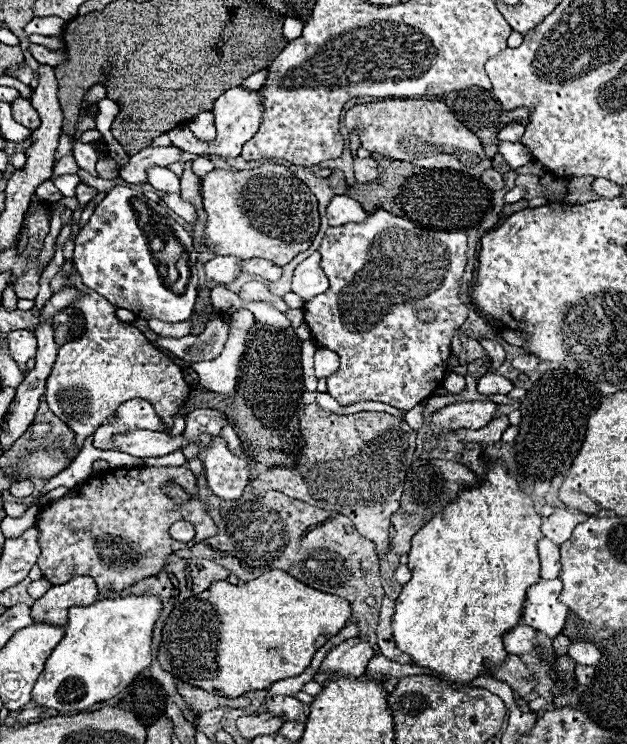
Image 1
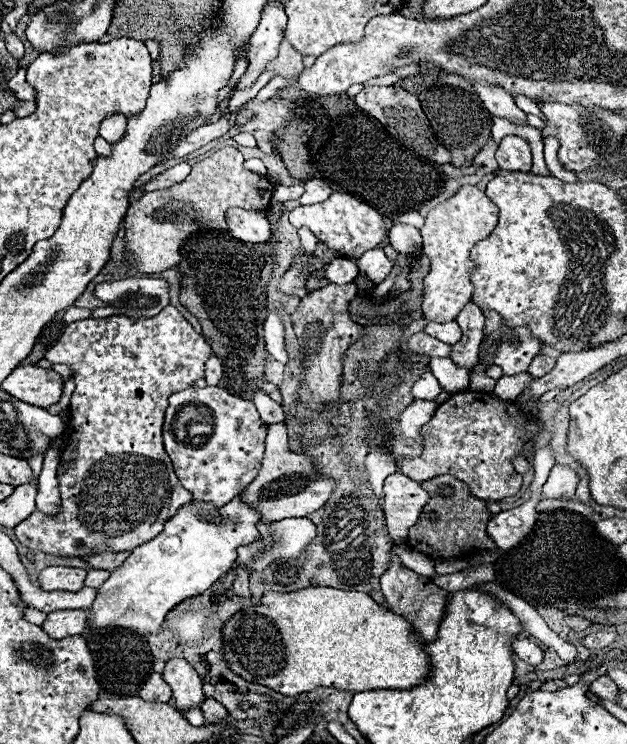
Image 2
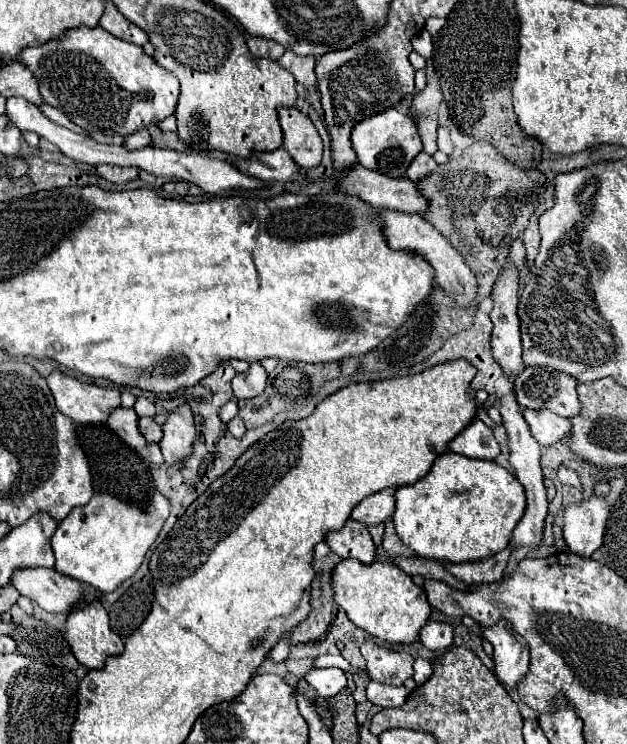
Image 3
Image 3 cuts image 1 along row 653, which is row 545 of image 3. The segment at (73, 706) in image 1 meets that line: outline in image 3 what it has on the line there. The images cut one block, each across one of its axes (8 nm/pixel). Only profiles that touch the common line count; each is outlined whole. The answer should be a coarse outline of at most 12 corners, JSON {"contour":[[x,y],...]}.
{"contour":[[94,494],[52,536],[60,574],[112,592],[136,574],[170,502]]}

